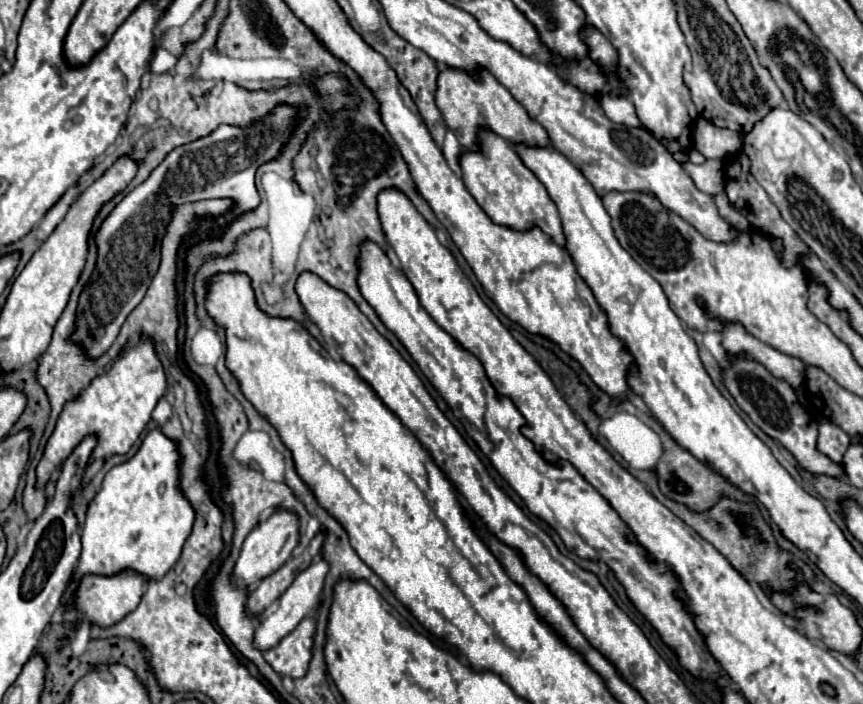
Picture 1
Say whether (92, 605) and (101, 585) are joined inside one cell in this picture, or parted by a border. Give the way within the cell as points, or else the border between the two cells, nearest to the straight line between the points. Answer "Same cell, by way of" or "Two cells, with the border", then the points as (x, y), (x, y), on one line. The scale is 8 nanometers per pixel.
Same cell, by way of (94, 597)

